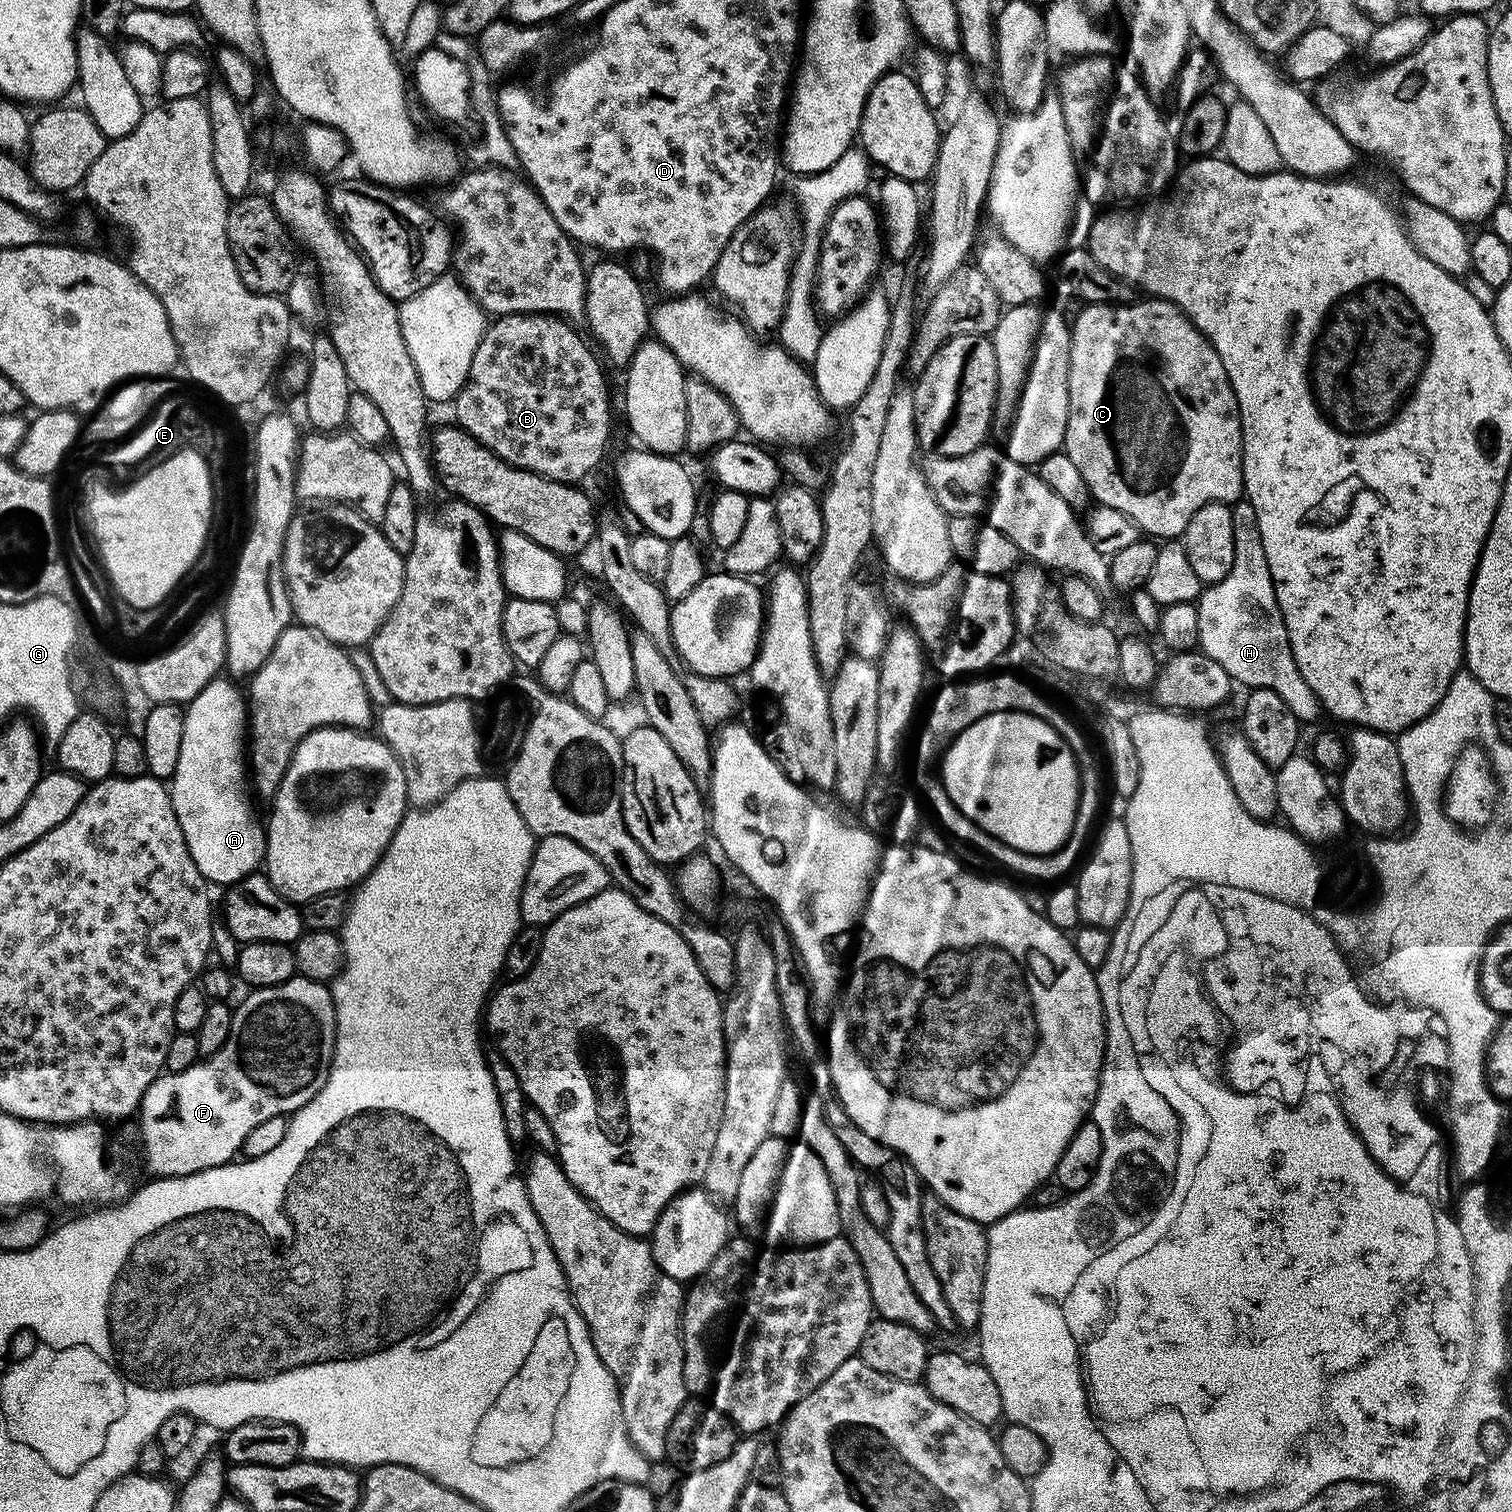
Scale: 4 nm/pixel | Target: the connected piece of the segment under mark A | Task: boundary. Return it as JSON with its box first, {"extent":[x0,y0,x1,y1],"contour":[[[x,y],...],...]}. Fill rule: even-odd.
{"extent":[170,678,266,886],"contour":[[[217,678],[209,682],[199,694],[188,701],[186,711],[184,713],[184,729],[182,730],[182,754],[178,754],[178,770],[173,774],[170,781],[170,791],[172,793],[172,805],[174,806],[174,814],[178,814],[178,826],[182,826],[182,834],[186,838],[186,846],[190,850],[190,858],[194,858],[194,862],[198,866],[198,870],[204,876],[205,880],[213,885],[224,884],[223,886],[231,886],[237,884],[239,880],[253,875],[257,871],[256,868],[261,867],[262,861],[266,856],[266,832],[256,821],[256,816],[252,813],[252,808],[248,805],[248,788],[250,792],[250,784],[246,779],[246,729],[248,727],[248,710],[246,707],[246,696],[243,691],[240,692],[231,684],[231,679]]]}

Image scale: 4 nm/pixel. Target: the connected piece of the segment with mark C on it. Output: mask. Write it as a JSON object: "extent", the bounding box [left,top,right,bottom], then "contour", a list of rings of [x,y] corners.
{"extent":[1062,298,1244,538],"contour":[[[1143,298],[1135,302],[1119,304],[1084,304],[1077,314],[1076,321],[1070,324],[1072,341],[1070,342],[1070,358],[1068,359],[1068,417],[1066,418],[1066,434],[1062,445],[1063,452],[1070,462],[1078,466],[1078,474],[1086,482],[1091,499],[1097,505],[1113,507],[1121,511],[1137,525],[1141,533],[1149,537],[1180,538],[1186,530],[1186,522],[1202,510],[1207,504],[1233,505],[1244,496],[1244,467],[1242,466],[1242,422],[1238,410],[1238,398],[1234,394],[1234,386],[1230,386],[1230,378],[1226,374],[1226,366],[1222,366],[1222,358],[1218,358],[1218,350],[1192,325],[1187,314],[1170,300],[1159,298]]]}

